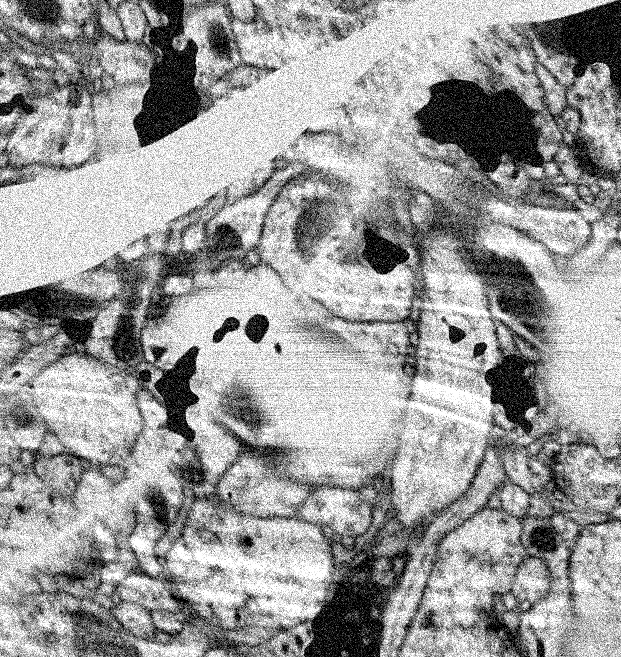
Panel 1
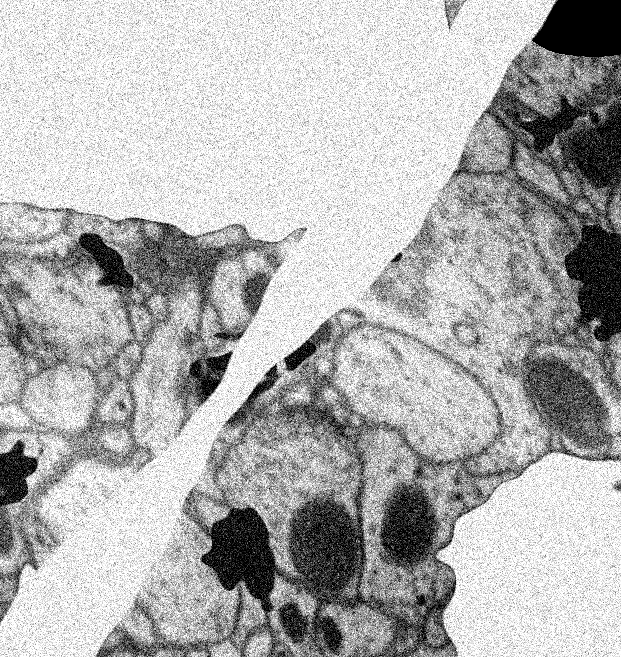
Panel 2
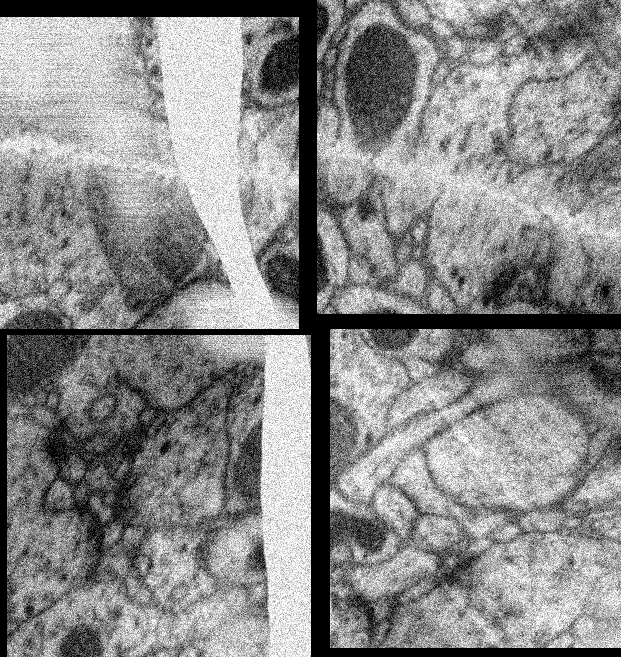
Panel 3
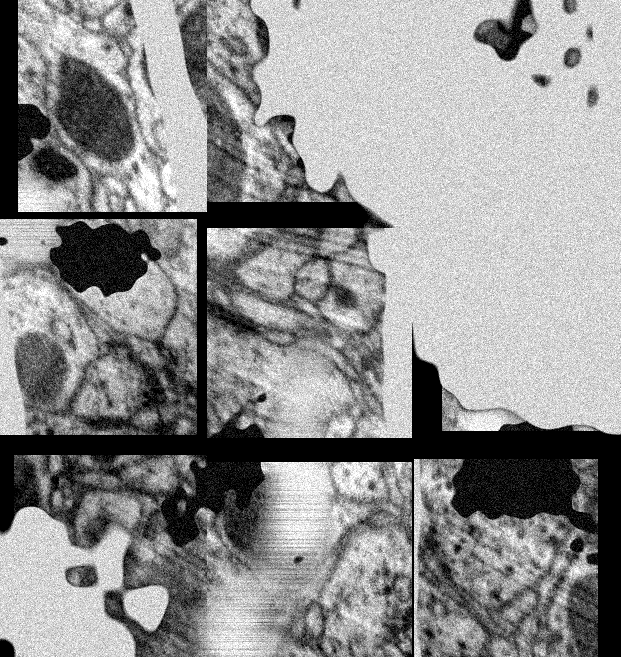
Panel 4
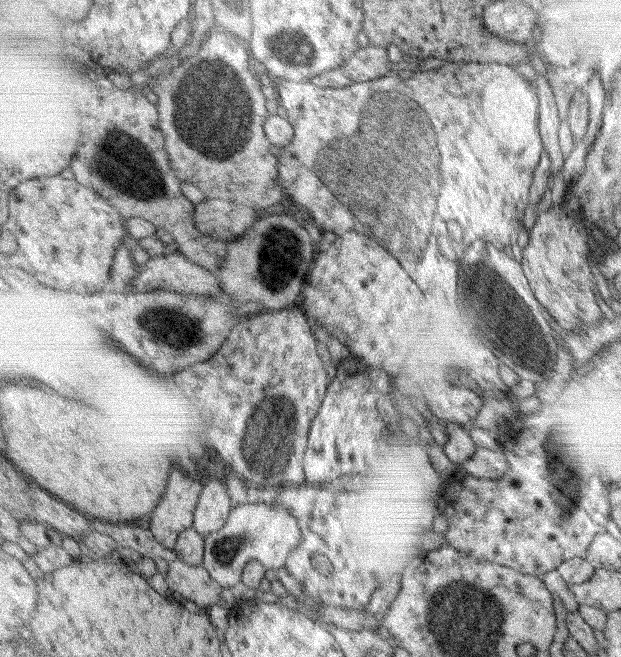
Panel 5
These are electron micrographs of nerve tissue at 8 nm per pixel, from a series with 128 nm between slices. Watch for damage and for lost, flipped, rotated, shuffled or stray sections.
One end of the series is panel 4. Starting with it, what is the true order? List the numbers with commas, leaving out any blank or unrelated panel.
4, 5, 3, 2, 1

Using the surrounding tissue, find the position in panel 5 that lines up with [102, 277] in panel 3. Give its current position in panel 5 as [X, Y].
[436, 222]

